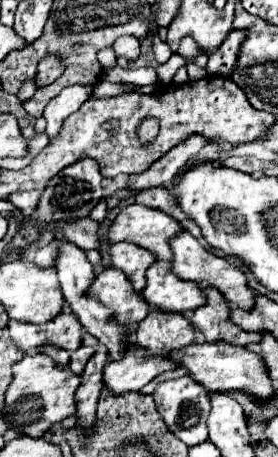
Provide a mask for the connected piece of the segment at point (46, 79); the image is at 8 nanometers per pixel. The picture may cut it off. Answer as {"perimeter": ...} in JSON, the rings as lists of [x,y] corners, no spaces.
{"perimeter":[[[46,55],[46,59],[42,59],[38,63],[36,85],[46,87],[46,85],[54,83],[62,73],[64,73],[64,61],[58,55]]]}

